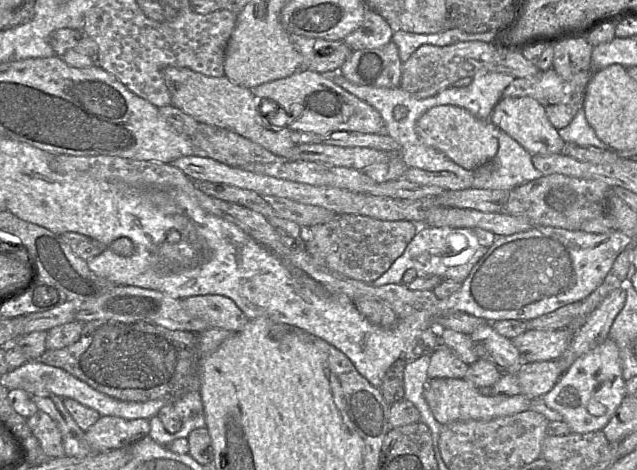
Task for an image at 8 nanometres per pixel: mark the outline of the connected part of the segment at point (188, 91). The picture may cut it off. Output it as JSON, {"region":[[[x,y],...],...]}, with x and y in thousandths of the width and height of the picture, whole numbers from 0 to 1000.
{"region":[[[259,143],[254,153],[268,200],[270,226],[303,249],[312,264],[363,277],[410,311],[433,332],[454,340],[457,321],[469,309],[469,283],[452,268],[425,264],[408,238],[397,191],[375,183],[352,164],[330,164],[295,145]]]}

